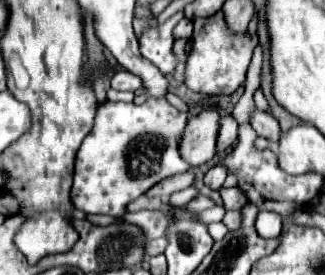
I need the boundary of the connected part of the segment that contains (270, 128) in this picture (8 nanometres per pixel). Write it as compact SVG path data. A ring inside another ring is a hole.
M259 109L255 111L255 115L251 119L251 125L253 125L253 129L257 131L259 137L263 137L263 139L267 139L271 143L277 143L279 137L281 137L281 127L279 127L277 119L273 115L269 115L269 113L259 111Z

